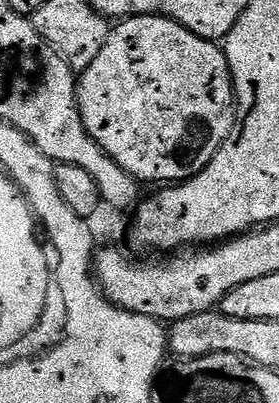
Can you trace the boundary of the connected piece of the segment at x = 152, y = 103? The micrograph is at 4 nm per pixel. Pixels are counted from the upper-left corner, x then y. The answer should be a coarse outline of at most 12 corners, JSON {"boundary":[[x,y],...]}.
{"boundary":[[130,16],[79,73],[91,138],[180,182],[235,123],[224,51]]}

